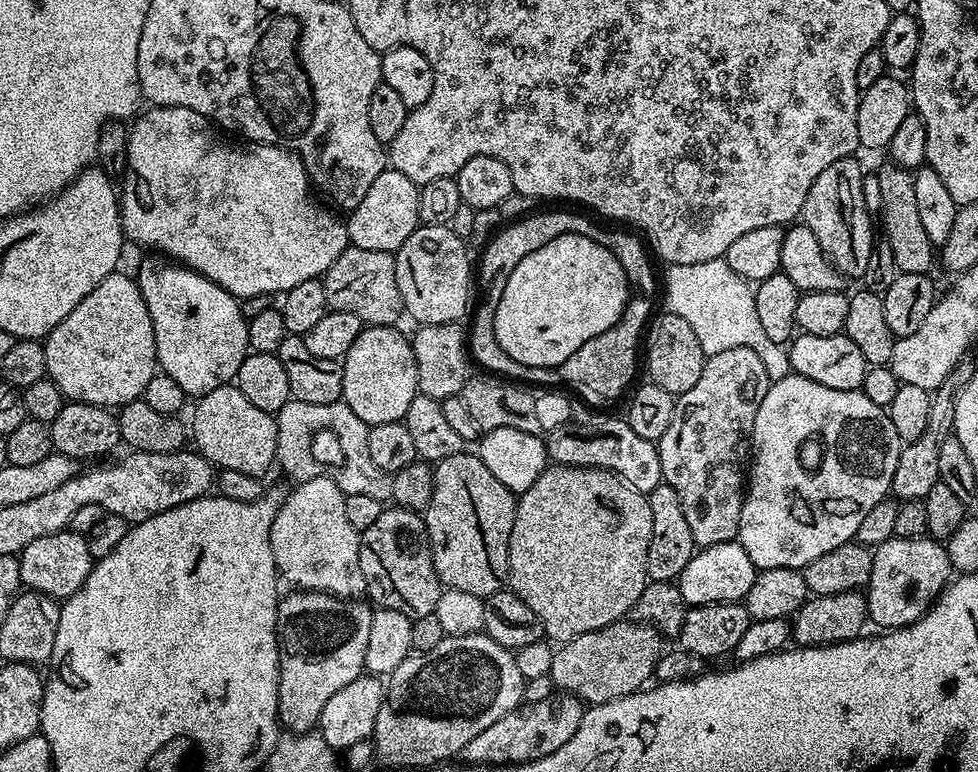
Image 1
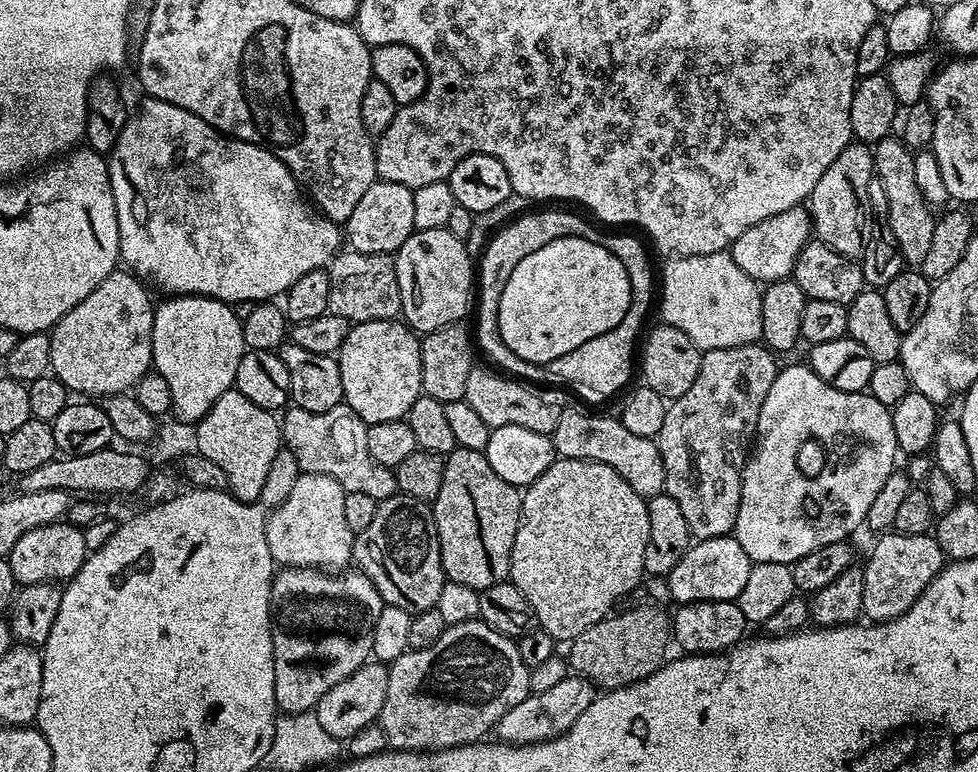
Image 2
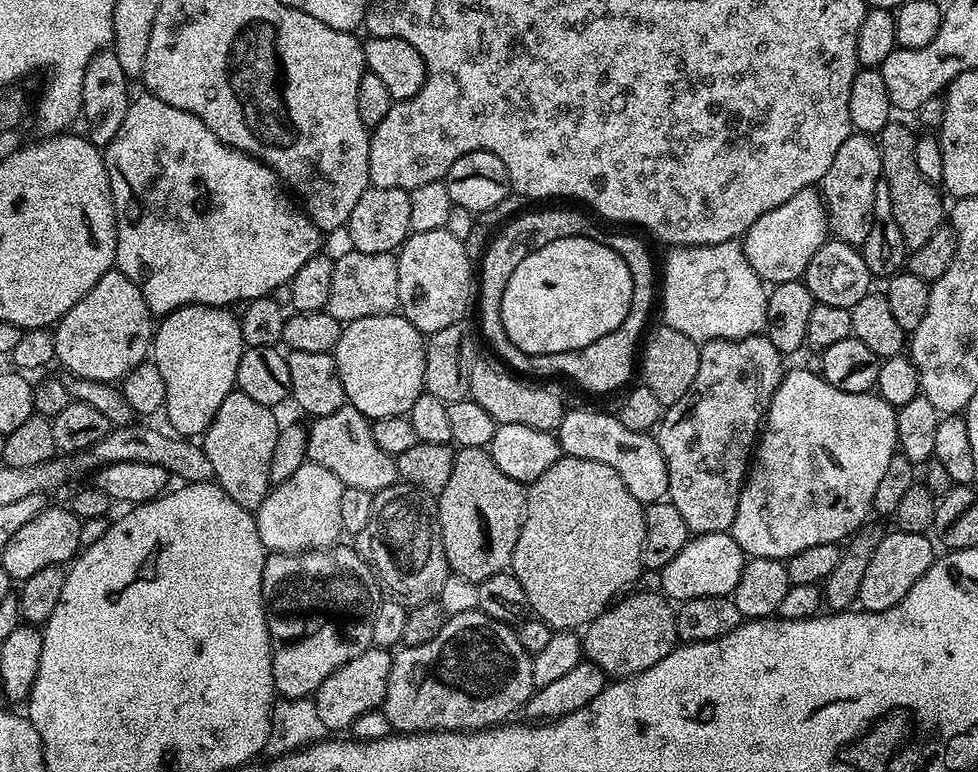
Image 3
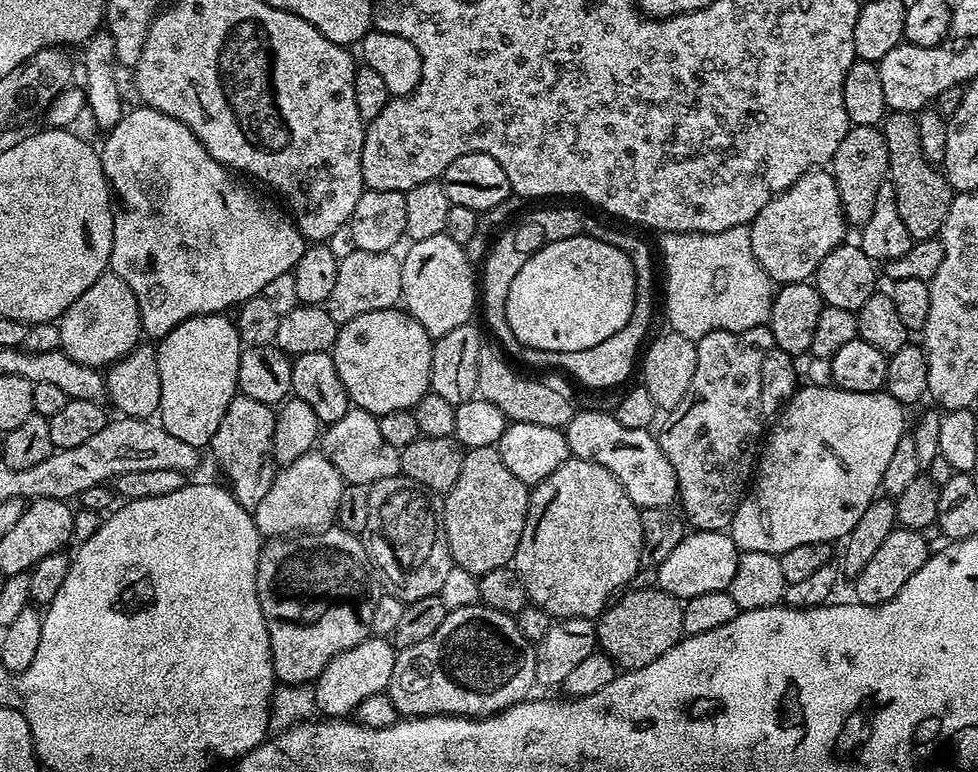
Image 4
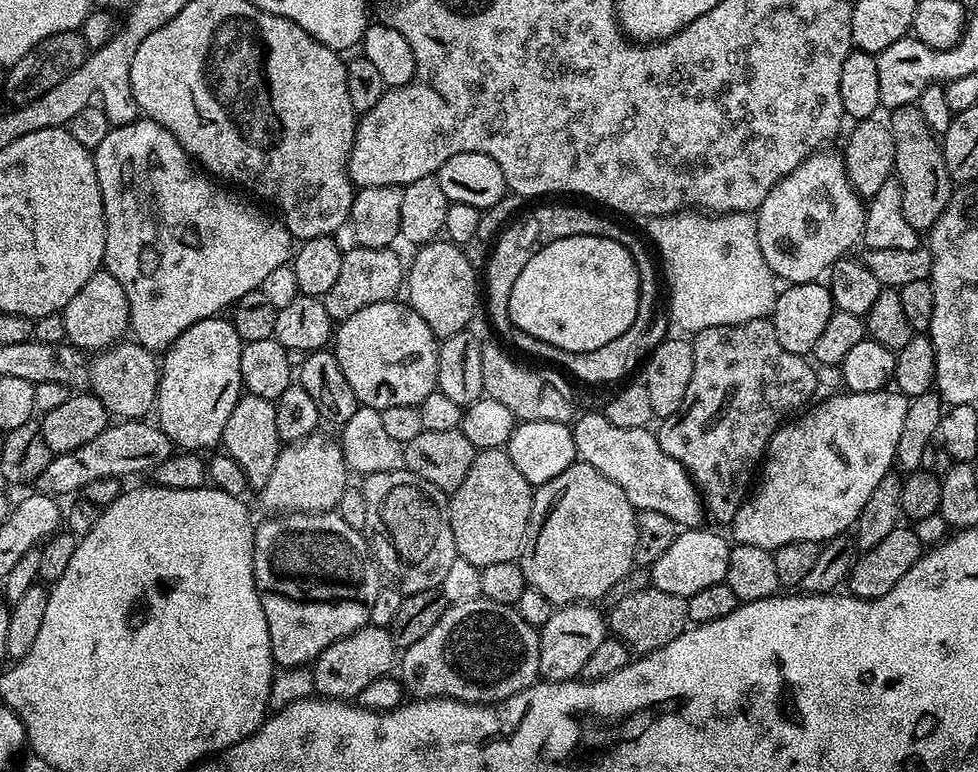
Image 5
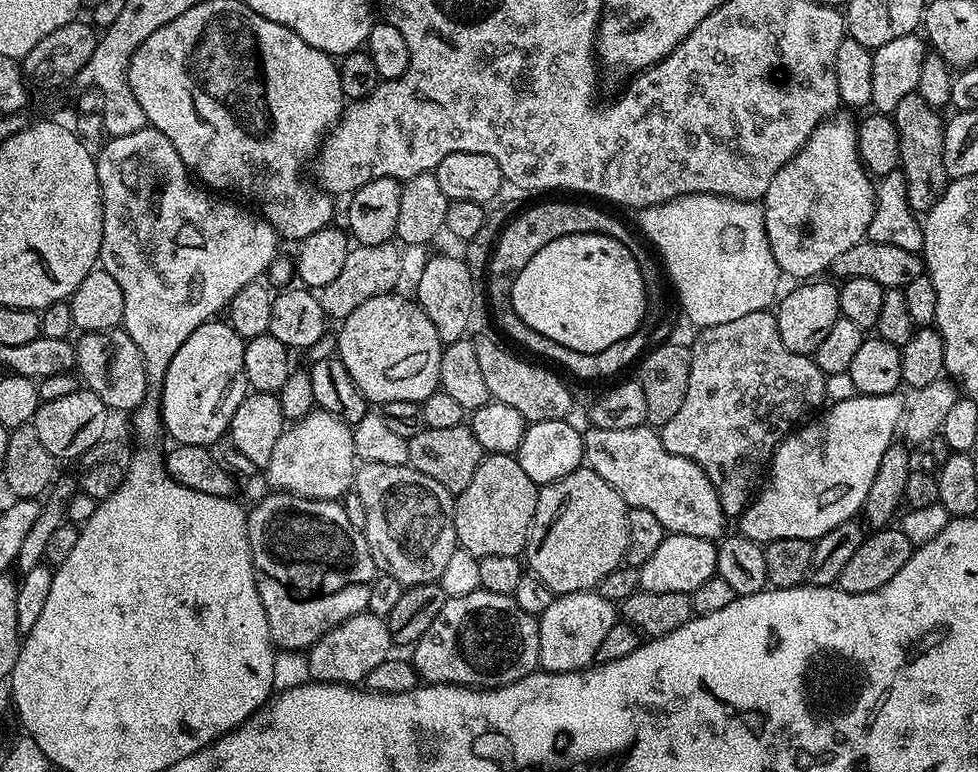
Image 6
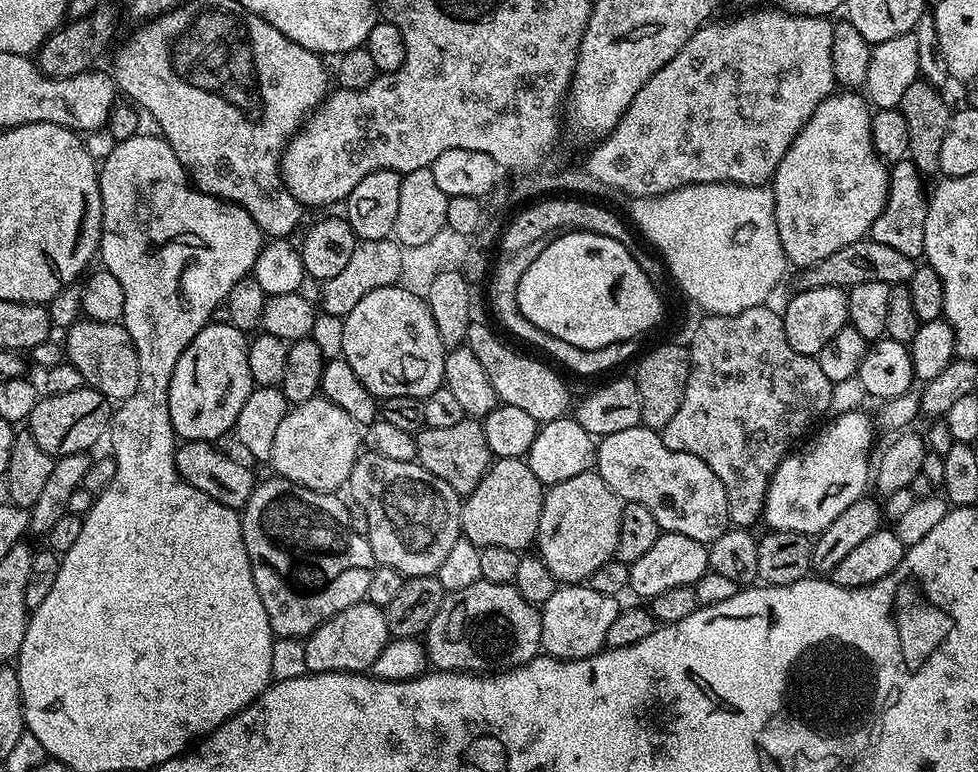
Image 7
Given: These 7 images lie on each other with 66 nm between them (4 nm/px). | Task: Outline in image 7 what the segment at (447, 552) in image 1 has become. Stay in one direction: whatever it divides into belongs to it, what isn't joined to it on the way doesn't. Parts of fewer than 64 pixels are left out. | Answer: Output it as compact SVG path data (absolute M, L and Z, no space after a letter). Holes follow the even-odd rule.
M496 458L486 470L482 482L474 486L474 490L460 505L460 530L463 539L474 542L476 548L486 546L506 546L506 550L523 553L531 549L536 542L538 518L542 518L542 502L546 485L534 478L534 470L530 470L527 459L524 458Z

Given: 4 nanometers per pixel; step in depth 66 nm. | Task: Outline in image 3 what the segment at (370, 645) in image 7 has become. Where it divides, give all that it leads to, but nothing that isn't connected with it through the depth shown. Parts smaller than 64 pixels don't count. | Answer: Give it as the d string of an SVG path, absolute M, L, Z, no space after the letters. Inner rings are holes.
M375 646L367 648L358 658L350 658L314 694L316 705L318 706L318 718L322 718L322 726L326 730L334 731L340 734L343 730L351 729L352 724L362 718L362 714L375 712L381 707L386 698L386 686L390 678L392 669L393 653L386 648L377 648Z

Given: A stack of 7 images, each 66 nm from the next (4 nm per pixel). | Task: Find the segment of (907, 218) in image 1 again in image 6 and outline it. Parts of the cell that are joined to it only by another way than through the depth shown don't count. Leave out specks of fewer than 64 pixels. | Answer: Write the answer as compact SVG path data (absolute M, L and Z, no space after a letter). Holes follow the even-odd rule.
M915 91L906 94L898 103L894 113L898 138L900 139L899 171L906 178L906 198L912 211L926 214L942 198L948 189L950 178L946 174L944 161L944 125L945 117L937 109L932 108Z

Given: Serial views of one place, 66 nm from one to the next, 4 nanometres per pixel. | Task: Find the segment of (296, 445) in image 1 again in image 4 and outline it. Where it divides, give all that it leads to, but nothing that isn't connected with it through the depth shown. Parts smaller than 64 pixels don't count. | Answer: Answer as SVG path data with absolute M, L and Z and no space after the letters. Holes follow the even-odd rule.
M352 406L338 422L327 425L322 432L322 451L338 470L344 481L350 484L371 486L382 478L401 475L400 449L390 446L378 430L378 418L372 412Z

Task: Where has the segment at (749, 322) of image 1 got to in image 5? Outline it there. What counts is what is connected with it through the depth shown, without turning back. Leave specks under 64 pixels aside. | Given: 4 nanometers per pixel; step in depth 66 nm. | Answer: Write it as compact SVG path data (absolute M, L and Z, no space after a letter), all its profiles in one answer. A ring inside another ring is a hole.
M699 210L673 212L670 216L654 216L647 221L647 239L660 251L658 260L668 271L668 292L672 295L672 316L689 334L710 326L730 326L771 317L778 295L778 277L766 266L762 246L758 246L755 215L747 212L726 212L708 215Z

